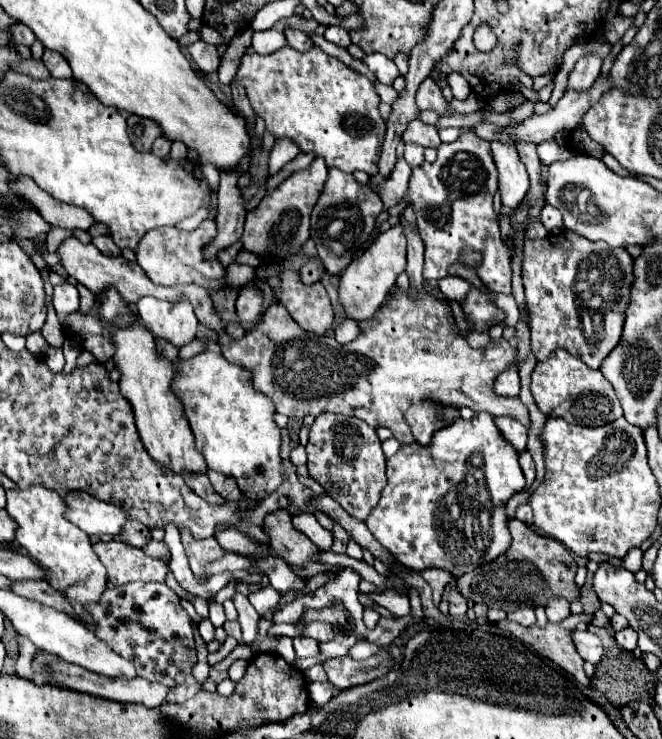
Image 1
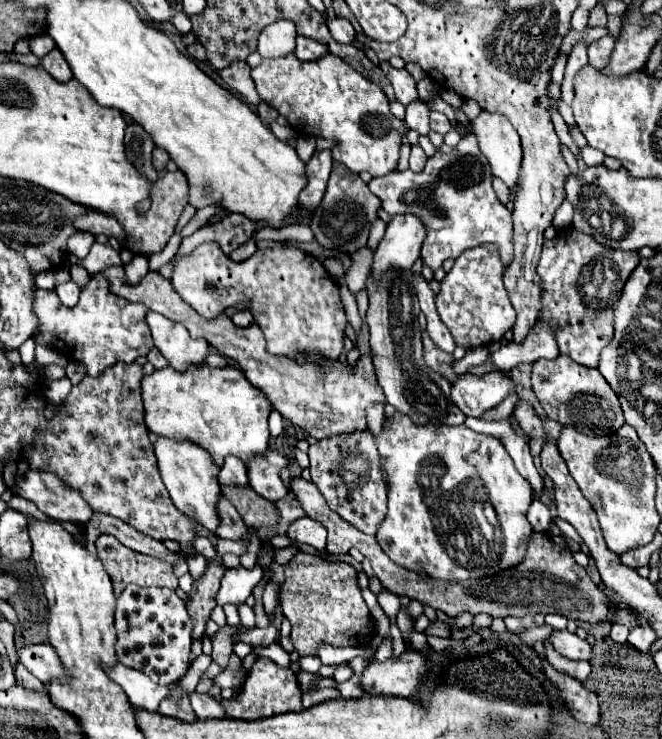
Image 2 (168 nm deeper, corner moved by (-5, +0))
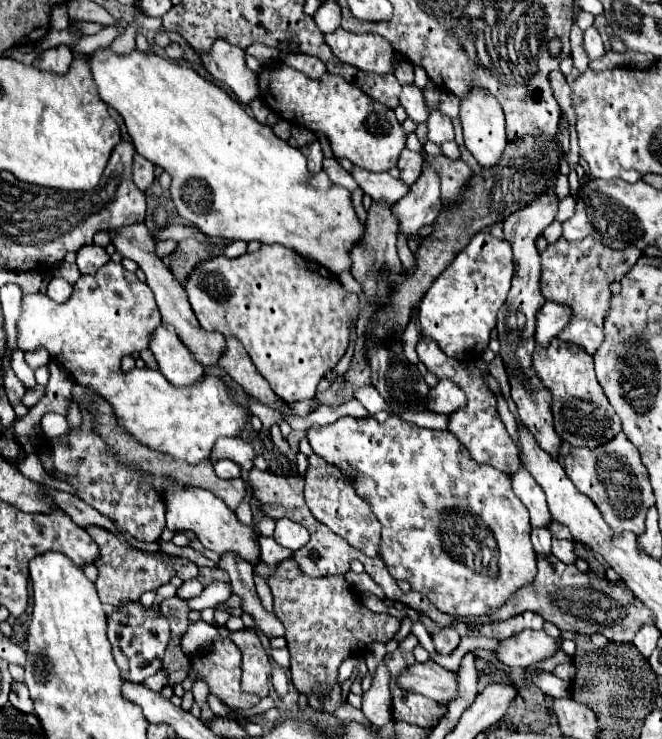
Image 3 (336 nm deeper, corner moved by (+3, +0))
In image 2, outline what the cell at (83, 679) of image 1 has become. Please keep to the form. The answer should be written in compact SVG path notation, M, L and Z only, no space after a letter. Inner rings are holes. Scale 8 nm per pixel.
M49 643L29 645L17 651L19 661L43 683L51 683L65 675L65 667L57 655L57 651Z

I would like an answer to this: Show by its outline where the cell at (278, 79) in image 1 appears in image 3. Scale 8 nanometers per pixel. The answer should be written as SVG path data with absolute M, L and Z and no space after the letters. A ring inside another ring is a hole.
M275 63L259 73L259 89L261 99L271 111L279 113L291 123L303 125L313 133L325 133L329 137L333 155L345 157L357 167L377 173L389 171L397 165L397 159L405 149L407 133L397 121L393 109L373 103L369 95L357 91L357 87L349 87L349 83L337 75L325 73L323 79L313 81L299 71L285 67L283 63Z

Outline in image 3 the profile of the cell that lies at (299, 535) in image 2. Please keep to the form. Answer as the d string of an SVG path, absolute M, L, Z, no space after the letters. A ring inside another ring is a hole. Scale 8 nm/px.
M279 519L273 537L281 547L287 547L291 551L301 549L309 541L307 529L303 525L299 525L299 523L293 523L291 519Z

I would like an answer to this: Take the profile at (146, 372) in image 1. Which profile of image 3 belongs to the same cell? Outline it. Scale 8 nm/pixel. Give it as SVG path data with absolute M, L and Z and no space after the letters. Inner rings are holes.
M173 481L165 483L167 487L167 529L171 531L191 531L201 541L205 549L211 549L219 555L223 553L235 553L243 561L251 563L253 567L259 563L259 543L257 535L251 525L245 525L237 519L237 515L213 493L205 489L193 489L193 487L179 487Z

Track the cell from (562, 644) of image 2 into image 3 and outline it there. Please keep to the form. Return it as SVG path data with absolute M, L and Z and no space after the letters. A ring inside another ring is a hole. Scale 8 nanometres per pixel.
M525 629L519 635L513 635L509 639L499 641L499 649L495 651L495 657L509 667L533 667L539 661L545 661L553 657L557 651L557 639L551 639L545 635L545 631L533 631Z

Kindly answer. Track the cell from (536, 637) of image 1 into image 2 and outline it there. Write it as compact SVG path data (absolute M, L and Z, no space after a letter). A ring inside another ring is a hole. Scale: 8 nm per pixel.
M547 659L541 661L543 671L547 673L547 677L557 683L557 687L563 691L563 699L567 703L567 707L571 709L573 717L577 717L577 721L583 723L597 723L599 721L599 703L597 703L597 695L593 691L589 691L579 679L573 679L567 673L557 671Z

